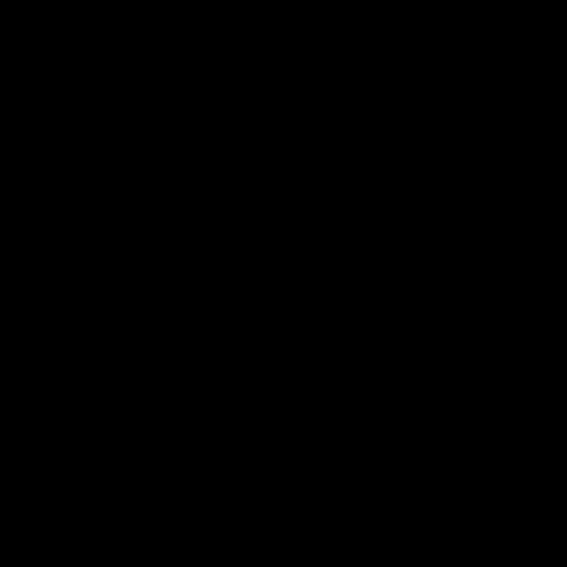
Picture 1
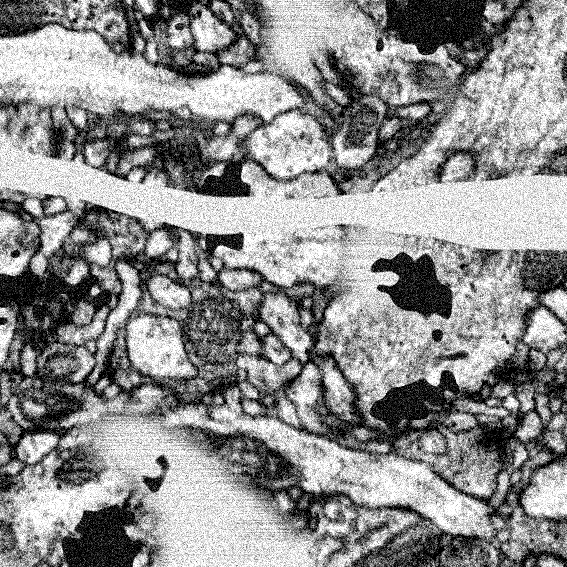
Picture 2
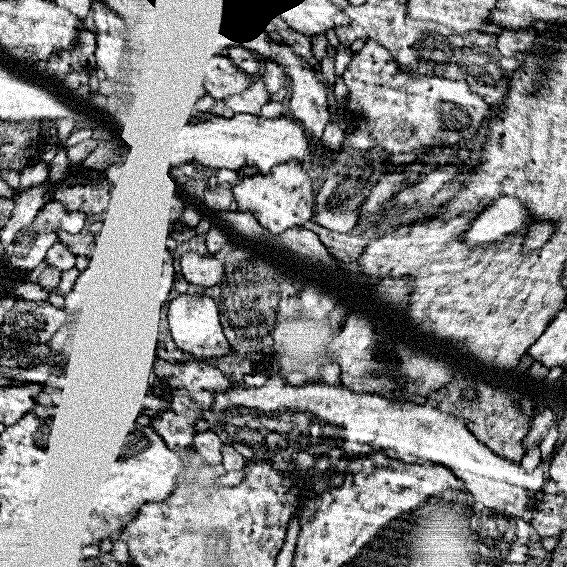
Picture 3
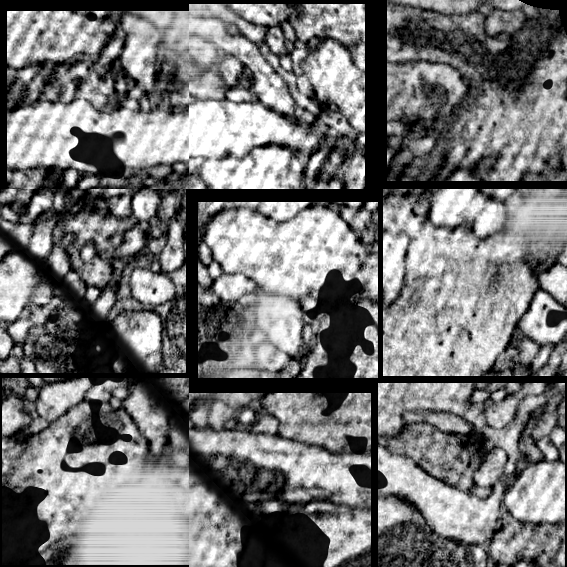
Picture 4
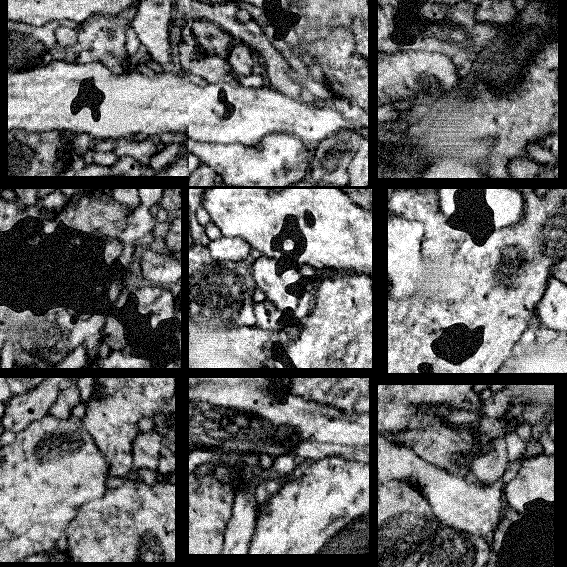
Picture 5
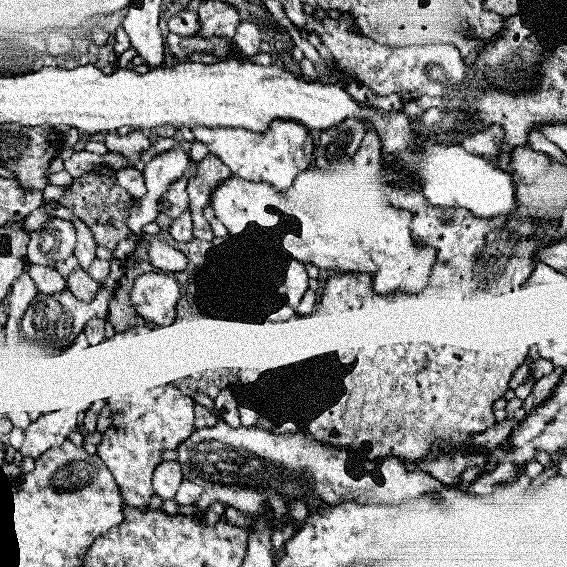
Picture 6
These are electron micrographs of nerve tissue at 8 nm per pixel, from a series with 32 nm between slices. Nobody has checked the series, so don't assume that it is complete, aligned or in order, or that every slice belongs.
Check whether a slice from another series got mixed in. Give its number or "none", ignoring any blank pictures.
none

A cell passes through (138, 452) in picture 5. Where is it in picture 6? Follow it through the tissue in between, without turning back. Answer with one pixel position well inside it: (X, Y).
(168, 478)

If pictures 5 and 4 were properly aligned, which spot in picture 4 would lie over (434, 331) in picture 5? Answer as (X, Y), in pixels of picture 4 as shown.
(418, 345)

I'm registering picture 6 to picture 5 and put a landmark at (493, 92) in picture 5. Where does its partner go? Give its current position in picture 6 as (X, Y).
(499, 83)

